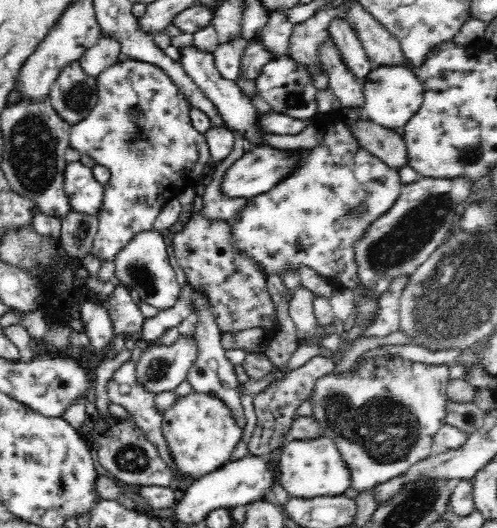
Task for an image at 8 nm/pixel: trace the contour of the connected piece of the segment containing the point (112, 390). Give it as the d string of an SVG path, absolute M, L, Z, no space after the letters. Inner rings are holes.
M128 360L116 369L107 380L106 392L109 402L122 405L138 421L138 425L146 431L148 438L155 442L163 455L164 461L170 464L169 450L162 436L162 413L154 405L153 394L144 392L135 379L135 362Z

